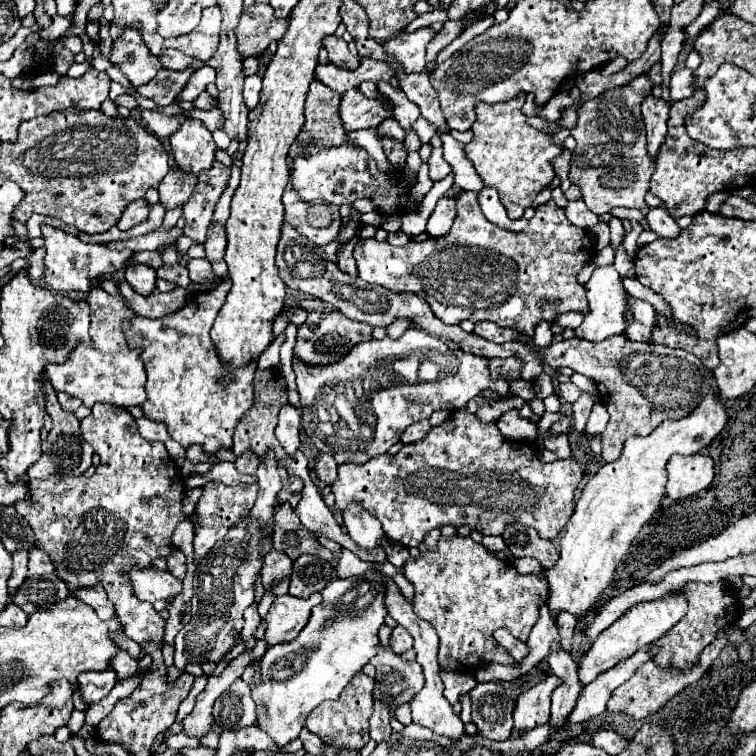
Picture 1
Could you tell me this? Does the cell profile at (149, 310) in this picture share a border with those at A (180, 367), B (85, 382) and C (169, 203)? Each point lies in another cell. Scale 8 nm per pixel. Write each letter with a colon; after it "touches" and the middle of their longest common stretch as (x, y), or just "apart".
A: touches (167, 314)
B: touches (127, 304)
C: apart

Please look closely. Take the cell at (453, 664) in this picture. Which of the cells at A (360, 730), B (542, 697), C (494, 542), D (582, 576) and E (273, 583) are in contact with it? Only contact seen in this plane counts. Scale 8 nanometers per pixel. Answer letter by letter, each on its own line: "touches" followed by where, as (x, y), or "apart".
A: apart
B: apart
C: touches (486, 548)
D: touches (548, 587)
E: apart

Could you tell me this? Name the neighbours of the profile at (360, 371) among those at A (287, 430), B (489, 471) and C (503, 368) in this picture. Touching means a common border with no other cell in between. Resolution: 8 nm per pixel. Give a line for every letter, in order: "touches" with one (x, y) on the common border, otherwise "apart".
A: touches (300, 420)
B: touches (362, 462)
C: touches (491, 376)

